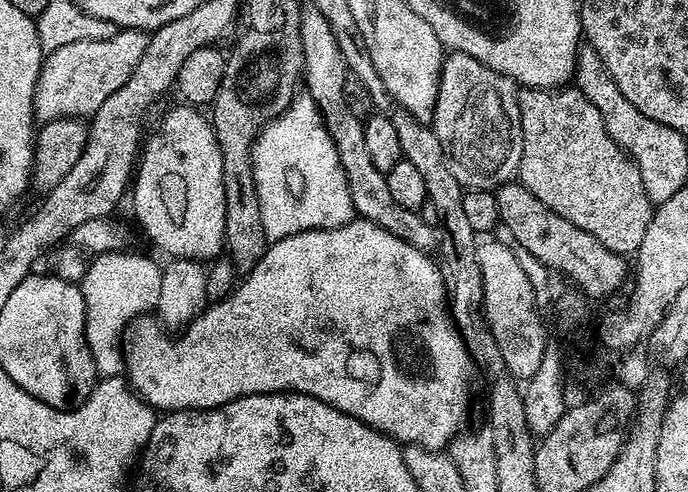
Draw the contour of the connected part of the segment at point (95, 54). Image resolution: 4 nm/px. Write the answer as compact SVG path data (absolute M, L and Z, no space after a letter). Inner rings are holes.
M134 28L118 30L105 40L70 42L70 46L58 46L58 50L47 53L40 66L40 77L36 83L34 116L37 121L61 120L67 116L91 118L98 106L114 94L134 74L134 66L146 54L150 36Z

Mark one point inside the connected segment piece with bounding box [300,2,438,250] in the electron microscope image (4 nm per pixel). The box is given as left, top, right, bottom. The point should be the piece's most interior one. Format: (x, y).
(328, 77)

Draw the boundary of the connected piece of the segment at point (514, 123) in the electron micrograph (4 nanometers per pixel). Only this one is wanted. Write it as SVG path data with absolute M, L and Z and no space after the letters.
M449 51L444 58L438 102L430 126L446 150L450 171L460 187L495 190L520 171L522 122L518 106L518 85L509 76L490 70L470 54Z

